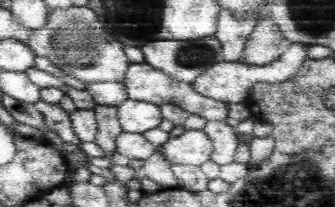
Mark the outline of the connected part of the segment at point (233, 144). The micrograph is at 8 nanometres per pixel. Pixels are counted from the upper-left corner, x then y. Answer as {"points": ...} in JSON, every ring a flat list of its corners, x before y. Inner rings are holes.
{"points":[[207,121,204,130,214,140,211,160,221,166,234,162,240,137,235,128,225,121]]}

